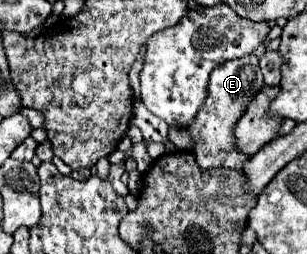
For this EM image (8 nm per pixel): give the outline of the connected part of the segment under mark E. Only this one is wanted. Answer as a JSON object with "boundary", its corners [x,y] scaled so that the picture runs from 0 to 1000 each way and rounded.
{"boundary":[[[827,209],[801,217],[788,232],[756,232],[749,248],[723,248],[684,287],[671,406],[658,413],[632,492],[612,500],[638,555],[632,610],[658,665],[691,665],[691,657],[788,665],[795,657],[795,634],[808,634],[808,618],[769,594],[769,579],[762,579],[769,547],[762,547],[756,508],[853,335],[860,335],[860,319],[853,319],[853,287],[840,264],[840,224]]]}

